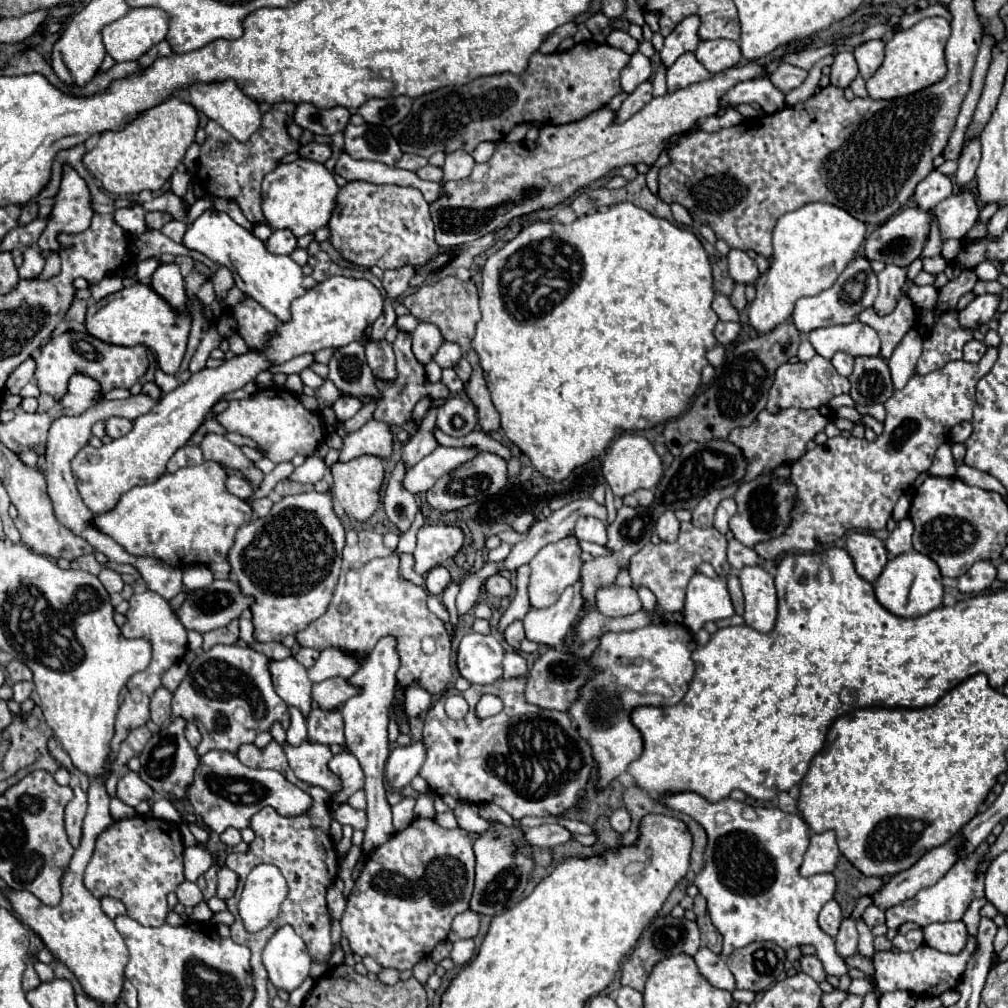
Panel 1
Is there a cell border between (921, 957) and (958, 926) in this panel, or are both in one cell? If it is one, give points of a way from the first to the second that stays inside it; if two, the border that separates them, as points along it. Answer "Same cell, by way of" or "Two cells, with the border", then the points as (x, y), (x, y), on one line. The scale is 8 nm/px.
Two cells, with the border (924, 944), (943, 953), (957, 954), (965, 948), (970, 936)

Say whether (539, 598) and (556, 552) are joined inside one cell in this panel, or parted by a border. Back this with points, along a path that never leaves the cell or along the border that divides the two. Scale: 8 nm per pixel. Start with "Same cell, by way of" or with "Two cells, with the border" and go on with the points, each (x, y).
Same cell, by way of (557, 578)

